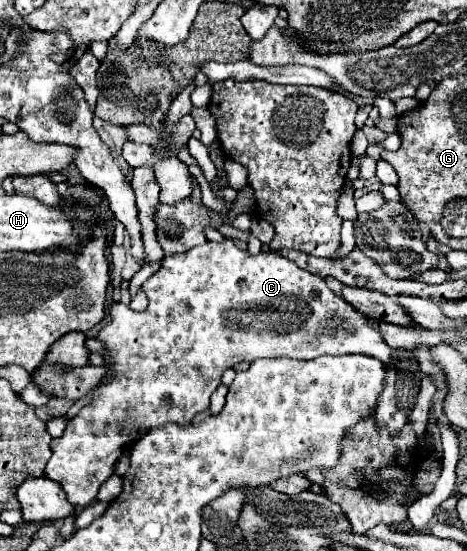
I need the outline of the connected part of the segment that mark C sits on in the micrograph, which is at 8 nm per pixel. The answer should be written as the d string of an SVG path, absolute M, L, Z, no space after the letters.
M224 239L222 243L206 243L206 245L200 245L200 247L192 247L190 251L182 253L182 255L166 255L162 259L162 265L160 269L144 281L142 285L142 291L146 293L148 297L148 309L144 313L136 313L132 311L128 305L124 303L114 303L112 305L112 321L98 333L98 339L104 341L106 349L110 351L110 363L106 363L106 377L100 381L100 385L94 389L94 401L84 407L76 417L72 417L62 433L62 437L58 439L52 439L52 457L46 465L46 475L54 481L58 481L62 485L62 489L66 491L66 497L68 501L74 505L74 507L86 507L90 505L94 499L96 499L96 493L100 489L106 479L114 473L114 465L116 465L120 455L124 453L124 449L128 447L128 443L132 441L132 435L134 437L140 437L140 433L146 433L148 429L152 427L162 427L166 423L178 423L178 425L188 425L196 413L208 409L210 405L210 395L216 391L216 387L220 385L220 377L226 369L234 367L236 363L252 363L256 359L262 359L262 357L292 357L292 359L316 359L320 355L344 355L344 353L366 353L366 355L374 355L376 359L380 359L384 365L390 363L390 357L392 357L392 349L384 343L384 339L380 337L378 331L370 329L370 325L366 325L366 317L356 311L350 303L346 303L342 297L334 295L328 285L324 283L324 279L300 269L292 259L288 257L282 257L280 253L274 253L274 251L260 251L258 255L250 255L248 251L242 251L238 249L232 239Z

